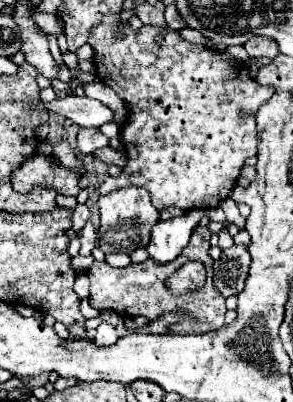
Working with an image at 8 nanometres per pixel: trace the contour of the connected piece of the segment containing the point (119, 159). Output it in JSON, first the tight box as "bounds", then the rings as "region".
{"bounds":[94,147,126,169],"region":[[[104,147],[104,149],[96,151],[94,155],[96,155],[98,159],[102,159],[106,165],[118,165],[120,169],[126,167],[126,157],[124,157],[124,153],[122,153],[122,151],[116,151],[116,149],[112,149],[112,147]]]}

